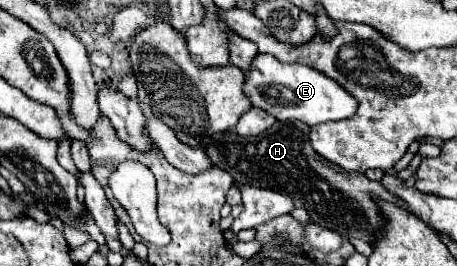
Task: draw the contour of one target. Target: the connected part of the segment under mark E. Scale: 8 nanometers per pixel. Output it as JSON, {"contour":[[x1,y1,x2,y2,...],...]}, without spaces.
{"contour":[[260,54,254,60,254,70,248,70,244,90,250,96,252,106,266,110,278,120,300,120,308,126,346,120,358,110,358,100,348,94,338,82,332,82,332,78,328,78,326,74,306,64,284,64,266,54]]}

